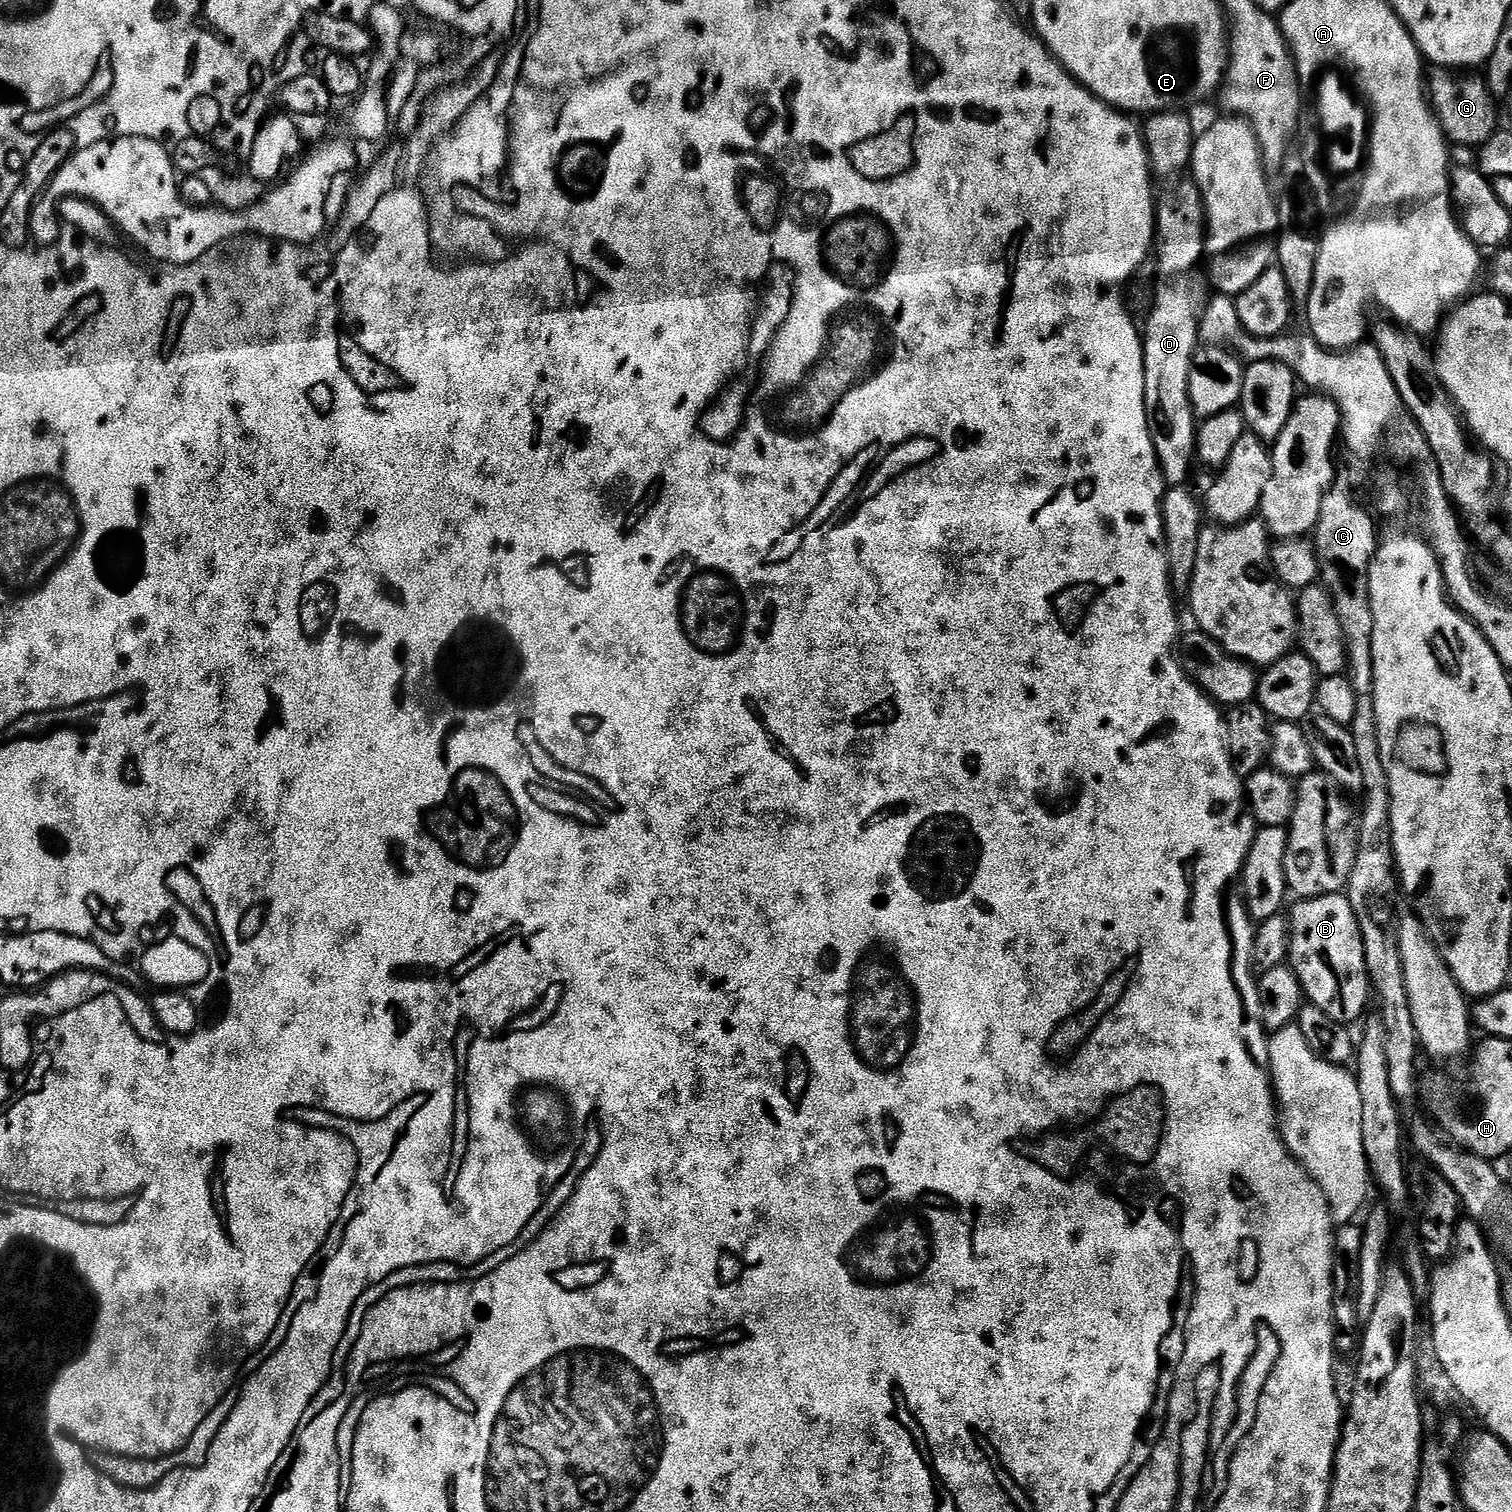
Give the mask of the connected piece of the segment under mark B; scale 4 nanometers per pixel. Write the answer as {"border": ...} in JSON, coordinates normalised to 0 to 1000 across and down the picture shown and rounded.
{"border":[[[891,592],[858,595],[856,597],[854,606],[851,606],[851,637],[858,647],[864,663],[872,665],[874,671],[890,679],[894,679],[896,675],[901,675],[902,669],[905,667],[905,659],[906,661],[906,651],[898,607],[896,607],[896,602]]]}

